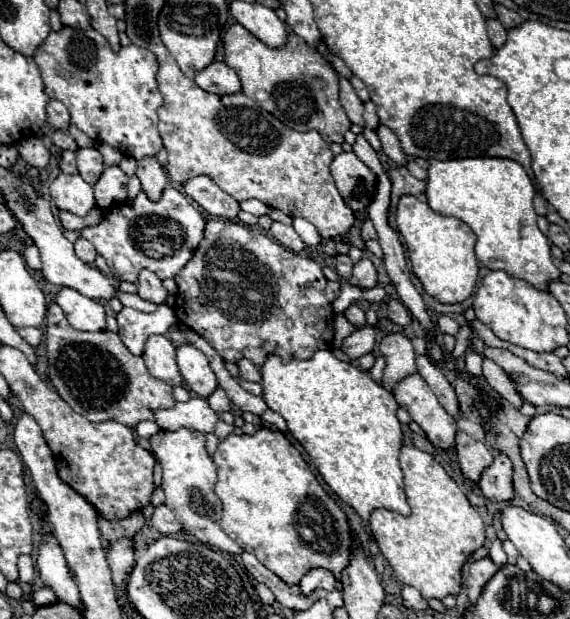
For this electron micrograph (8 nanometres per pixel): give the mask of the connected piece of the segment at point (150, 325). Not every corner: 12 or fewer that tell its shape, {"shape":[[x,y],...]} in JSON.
{"shape":[[170,306],[152,314],[118,312],[118,334],[132,354],[142,356],[146,338],[166,334],[176,322]]}

